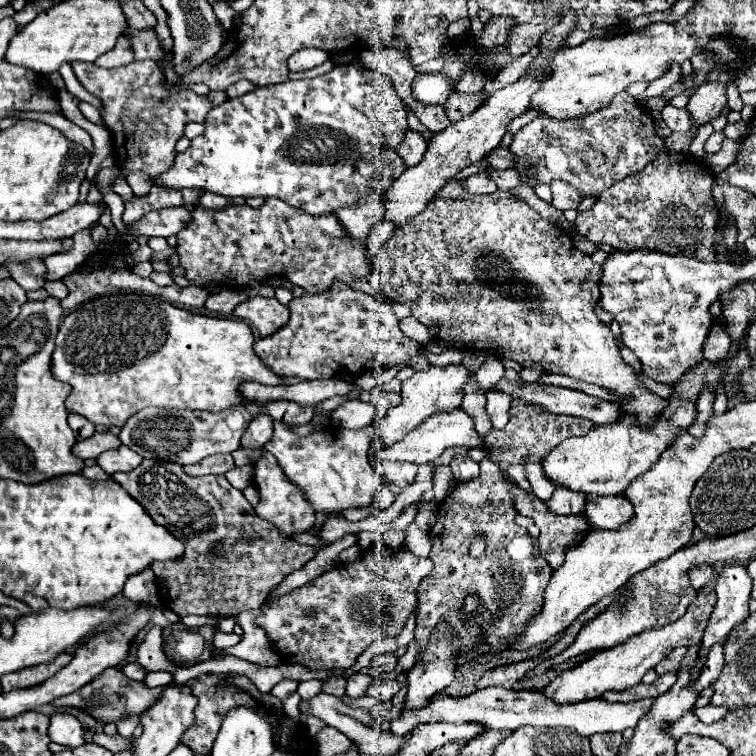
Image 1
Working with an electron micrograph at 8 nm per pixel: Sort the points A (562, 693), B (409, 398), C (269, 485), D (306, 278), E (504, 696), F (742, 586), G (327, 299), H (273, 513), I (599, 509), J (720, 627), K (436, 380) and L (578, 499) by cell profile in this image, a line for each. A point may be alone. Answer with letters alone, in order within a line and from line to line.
A
B K
C H
D
E
F J
G
I
L

